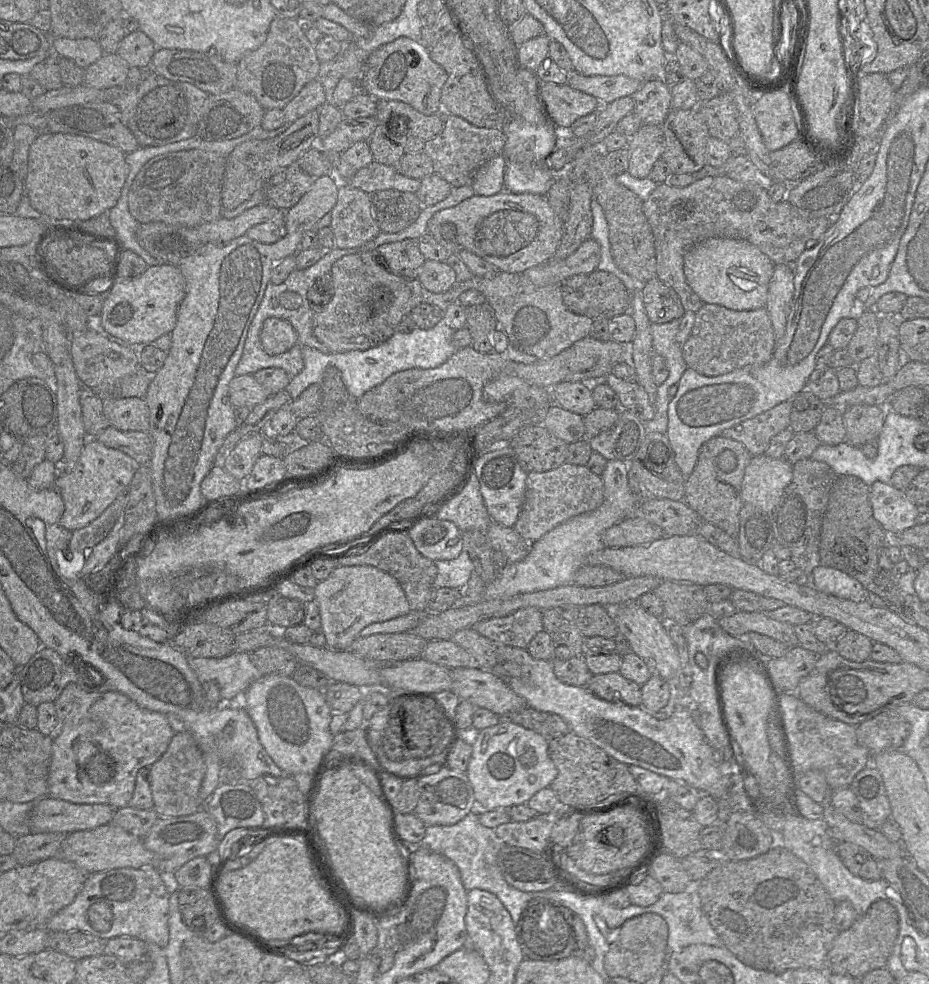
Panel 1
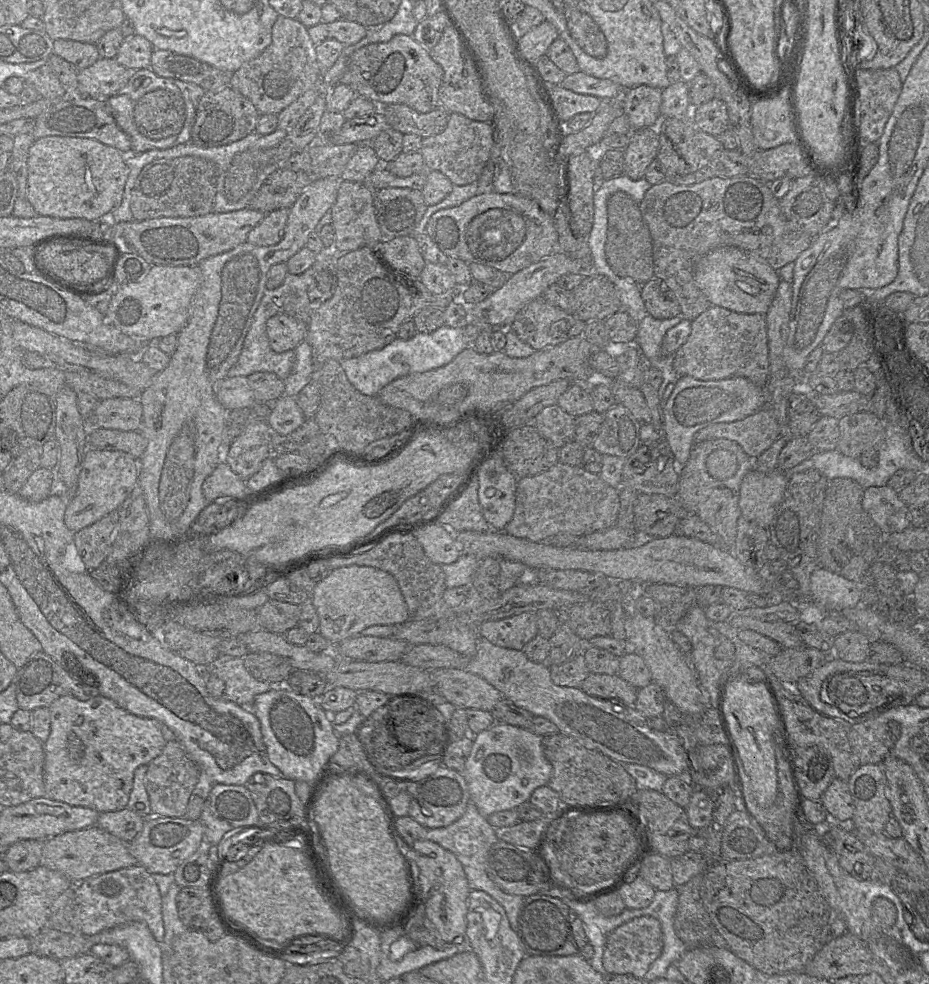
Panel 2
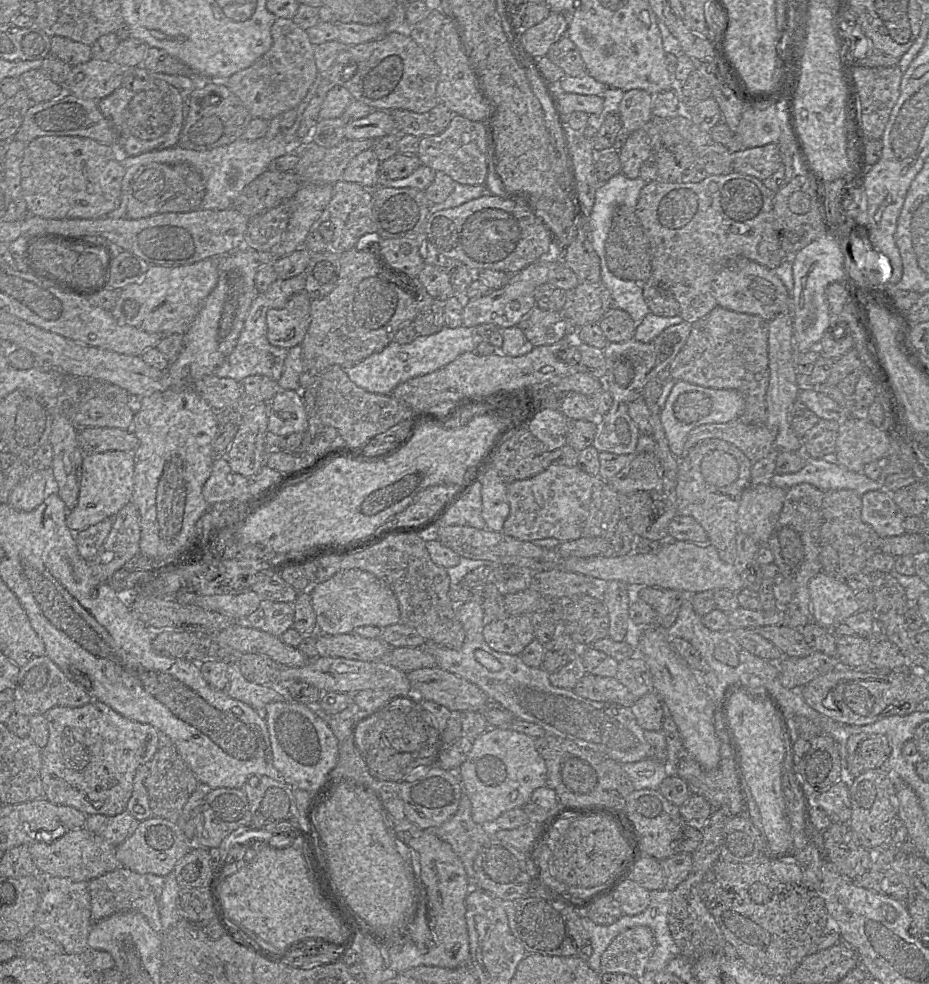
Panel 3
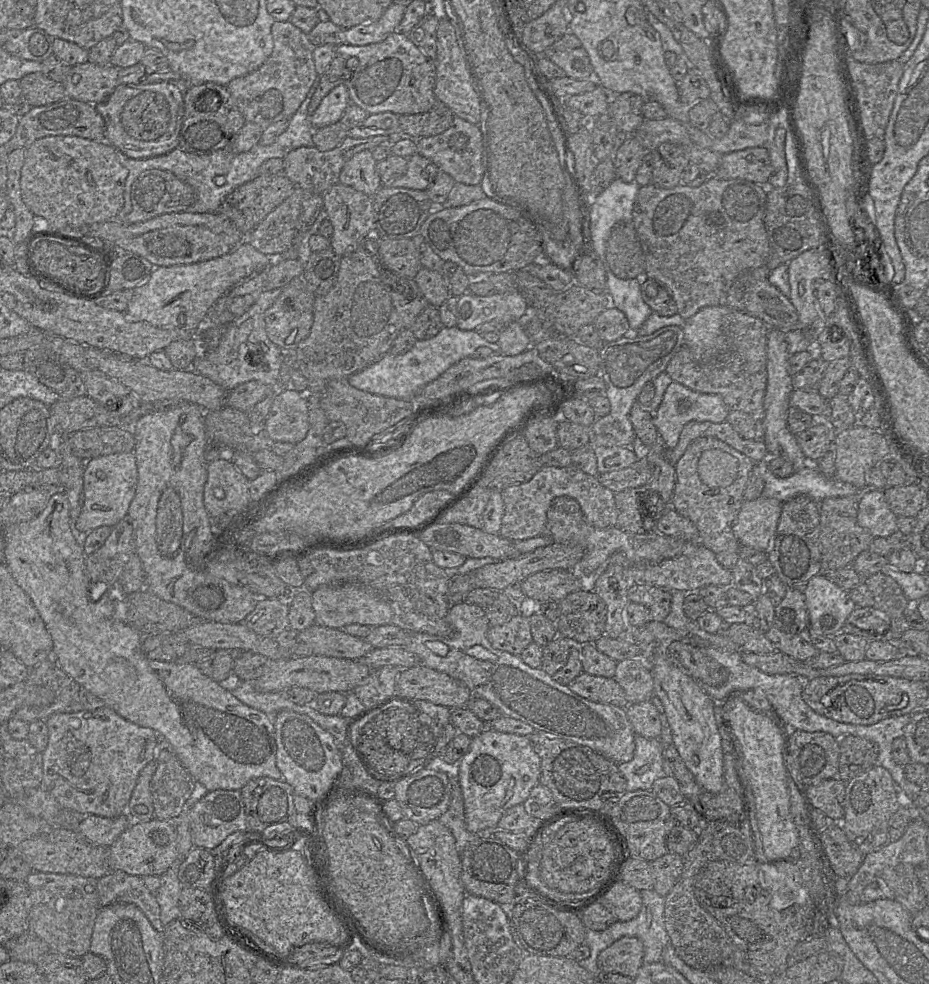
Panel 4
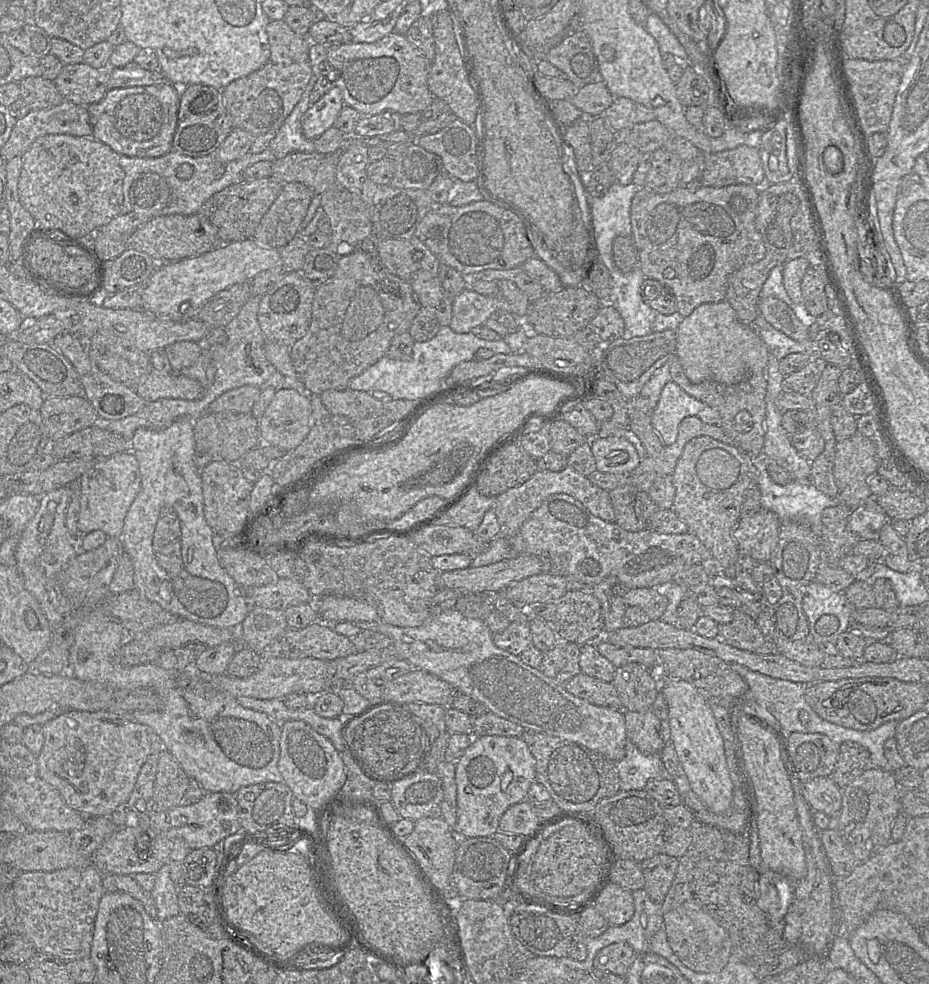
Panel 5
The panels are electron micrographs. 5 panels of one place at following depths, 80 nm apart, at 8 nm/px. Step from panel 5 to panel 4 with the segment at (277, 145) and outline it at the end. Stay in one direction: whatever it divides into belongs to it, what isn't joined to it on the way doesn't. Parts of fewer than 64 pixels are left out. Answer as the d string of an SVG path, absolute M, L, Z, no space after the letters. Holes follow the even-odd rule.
M319 78L314 81L304 101L289 119L286 130L281 133L275 141L278 145L288 151L298 147L314 145L312 140L313 127L310 123L310 117L308 116L308 106L318 85Z

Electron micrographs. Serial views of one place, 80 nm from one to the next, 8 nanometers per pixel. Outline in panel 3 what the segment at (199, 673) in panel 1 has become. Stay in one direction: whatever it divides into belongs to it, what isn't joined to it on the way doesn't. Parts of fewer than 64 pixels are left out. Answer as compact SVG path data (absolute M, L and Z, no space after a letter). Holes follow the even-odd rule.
M236 661L228 662L228 678L224 692L256 711L263 711L269 703L289 700L283 689L277 686L264 686L246 680Z

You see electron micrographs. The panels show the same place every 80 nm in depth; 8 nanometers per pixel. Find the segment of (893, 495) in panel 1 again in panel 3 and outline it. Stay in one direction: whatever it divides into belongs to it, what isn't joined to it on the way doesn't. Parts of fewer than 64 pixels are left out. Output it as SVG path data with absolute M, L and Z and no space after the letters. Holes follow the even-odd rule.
M886 489L872 490L862 495L861 518L881 538L904 534L905 517L891 492Z

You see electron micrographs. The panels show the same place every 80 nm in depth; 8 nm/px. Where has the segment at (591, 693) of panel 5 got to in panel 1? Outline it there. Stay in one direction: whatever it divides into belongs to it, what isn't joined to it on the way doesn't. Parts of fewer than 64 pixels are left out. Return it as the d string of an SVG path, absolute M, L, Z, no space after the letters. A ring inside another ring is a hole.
M619 672L593 675L586 688L597 697L629 706L641 706L641 686Z

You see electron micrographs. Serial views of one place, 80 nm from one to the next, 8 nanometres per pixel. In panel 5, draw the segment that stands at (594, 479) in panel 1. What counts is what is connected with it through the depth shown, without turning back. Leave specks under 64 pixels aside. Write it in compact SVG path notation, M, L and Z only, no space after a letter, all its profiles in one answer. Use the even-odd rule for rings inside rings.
M567 466L562 471L549 470L536 471L529 480L523 484L510 488L494 499L494 511L500 525L501 536L511 538L519 533L522 524L527 520L542 502L553 494L564 493L579 500L594 516L612 523L615 522L614 509L612 507L609 491L592 484L590 480L572 467Z

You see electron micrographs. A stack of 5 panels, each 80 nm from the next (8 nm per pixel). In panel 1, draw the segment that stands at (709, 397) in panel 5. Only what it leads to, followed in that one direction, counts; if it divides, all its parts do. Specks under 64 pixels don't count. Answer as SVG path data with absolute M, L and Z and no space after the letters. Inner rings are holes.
M703 304L695 313L695 322L682 355L687 367L704 376L719 376L746 365L767 363L776 344L772 323L765 307L736 311L718 304Z

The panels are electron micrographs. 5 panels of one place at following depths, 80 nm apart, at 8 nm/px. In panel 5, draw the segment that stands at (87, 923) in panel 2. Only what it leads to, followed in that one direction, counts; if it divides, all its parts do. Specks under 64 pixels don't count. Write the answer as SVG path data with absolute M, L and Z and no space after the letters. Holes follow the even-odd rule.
M123 874L103 875L102 883L105 893L124 892L129 894L141 902L153 920L157 920L157 908L151 892L143 889L132 876Z

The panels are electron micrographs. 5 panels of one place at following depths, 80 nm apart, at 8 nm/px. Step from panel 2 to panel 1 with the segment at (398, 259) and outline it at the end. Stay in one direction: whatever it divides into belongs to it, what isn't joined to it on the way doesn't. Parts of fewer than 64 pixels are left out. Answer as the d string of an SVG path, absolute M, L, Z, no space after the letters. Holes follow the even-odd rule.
M412 239L383 244L376 248L376 254L383 257L391 273L407 279L418 279L426 261L417 240Z

